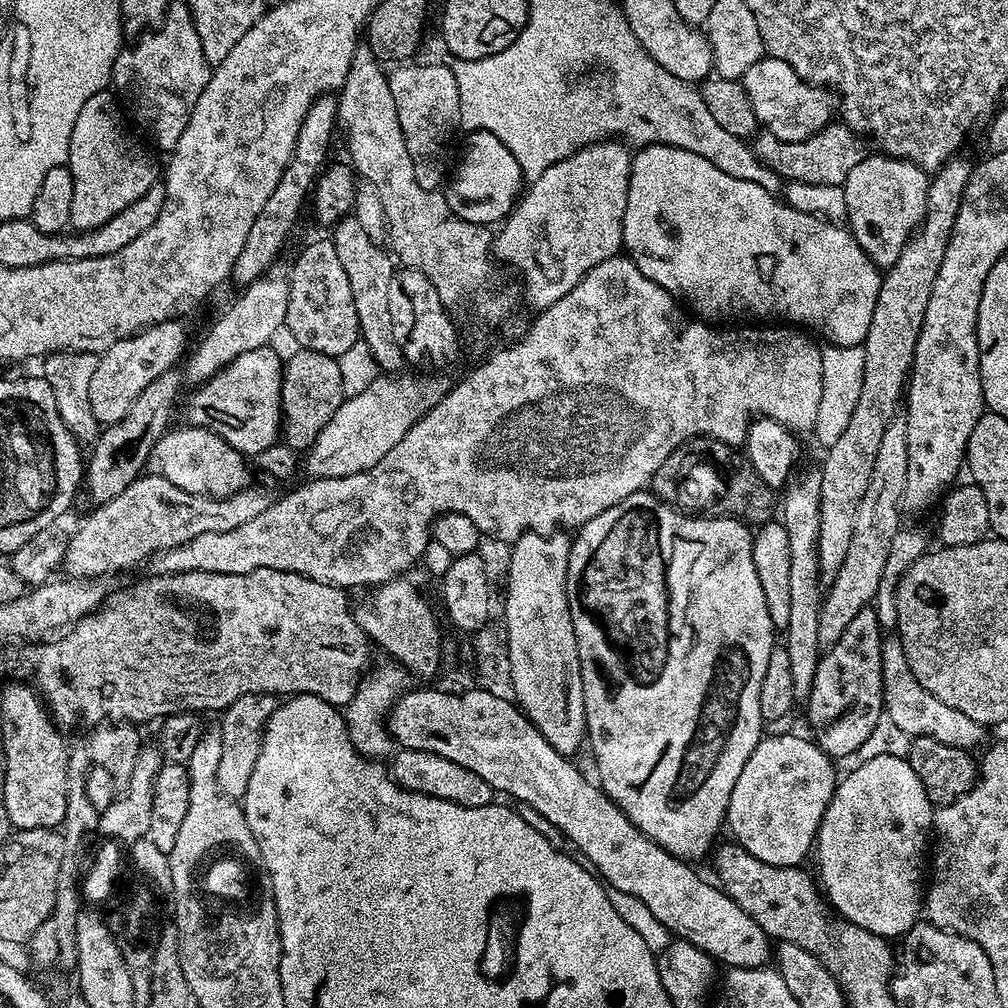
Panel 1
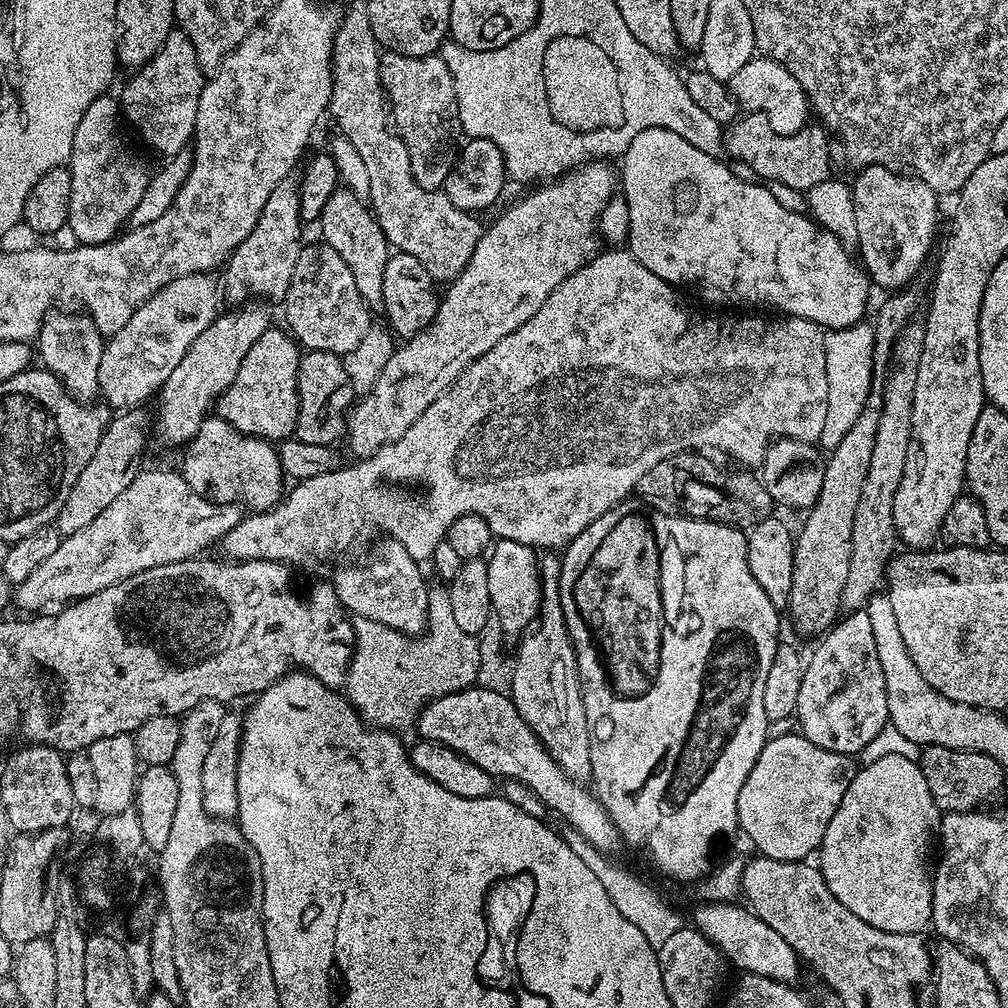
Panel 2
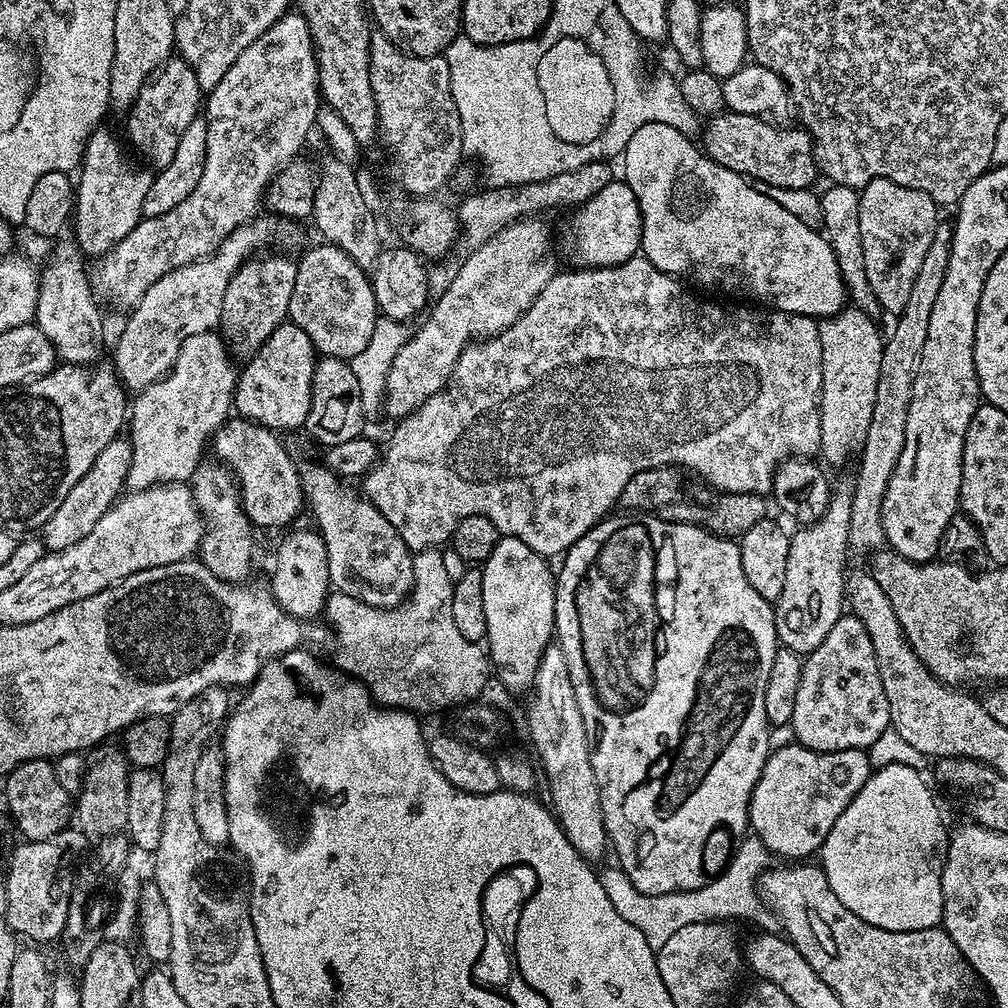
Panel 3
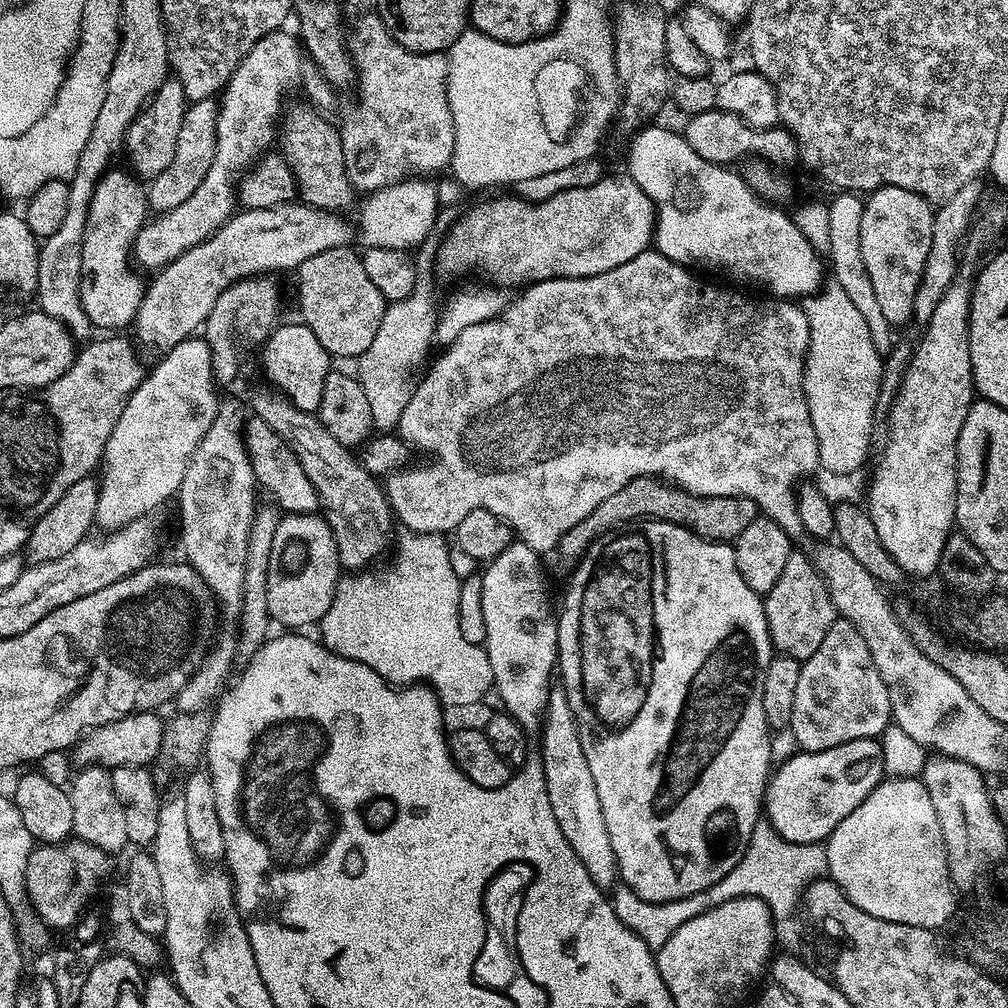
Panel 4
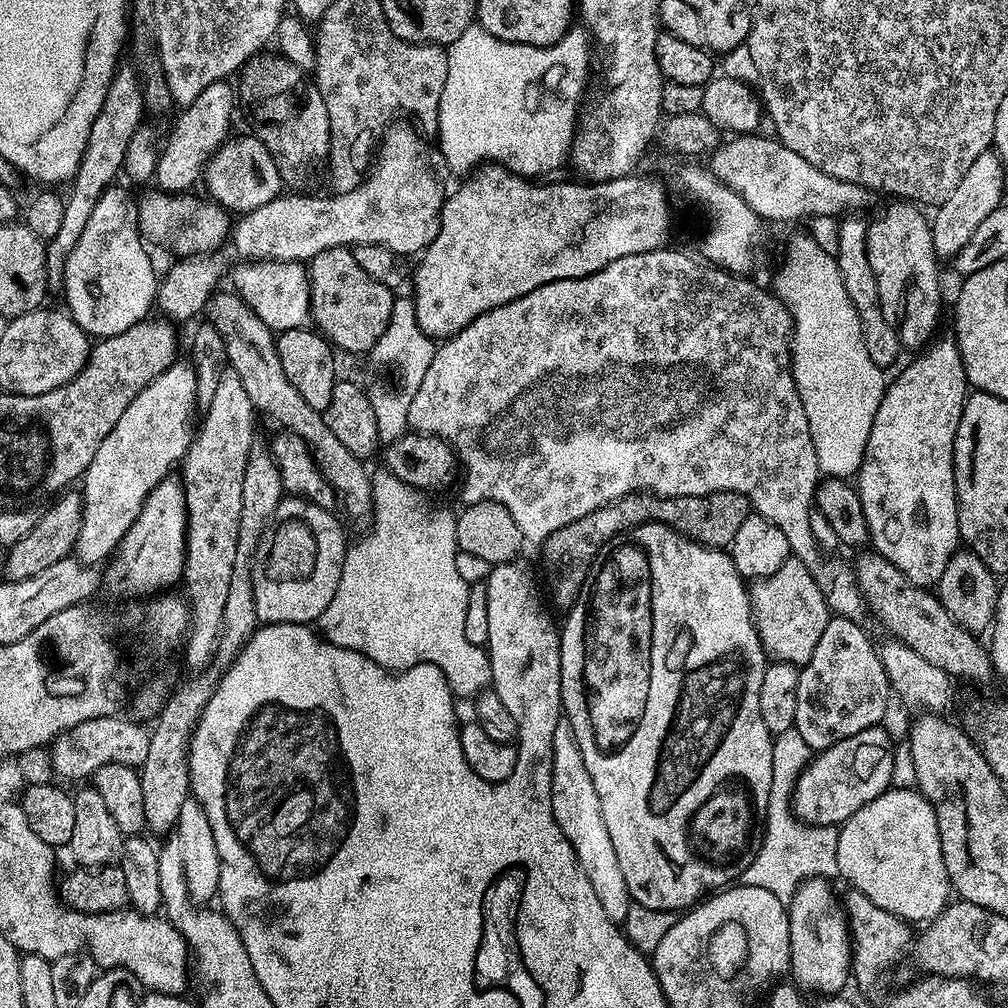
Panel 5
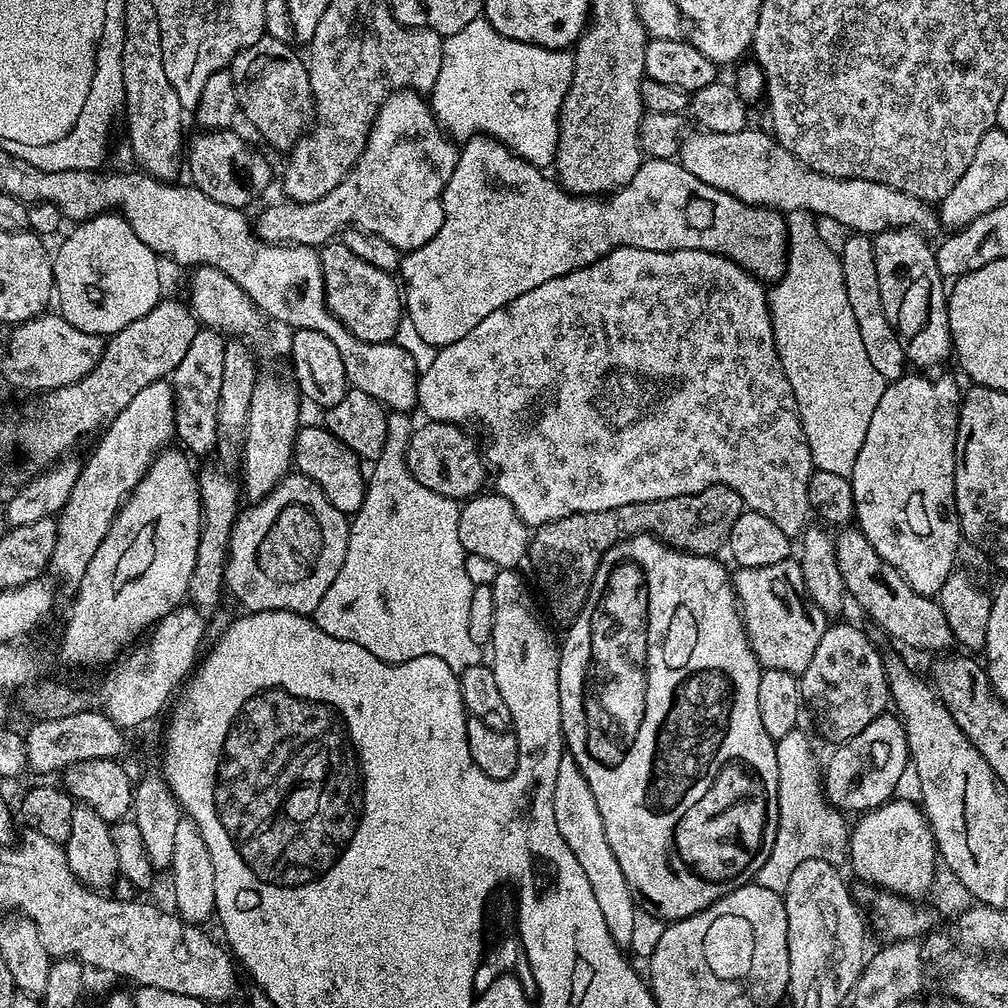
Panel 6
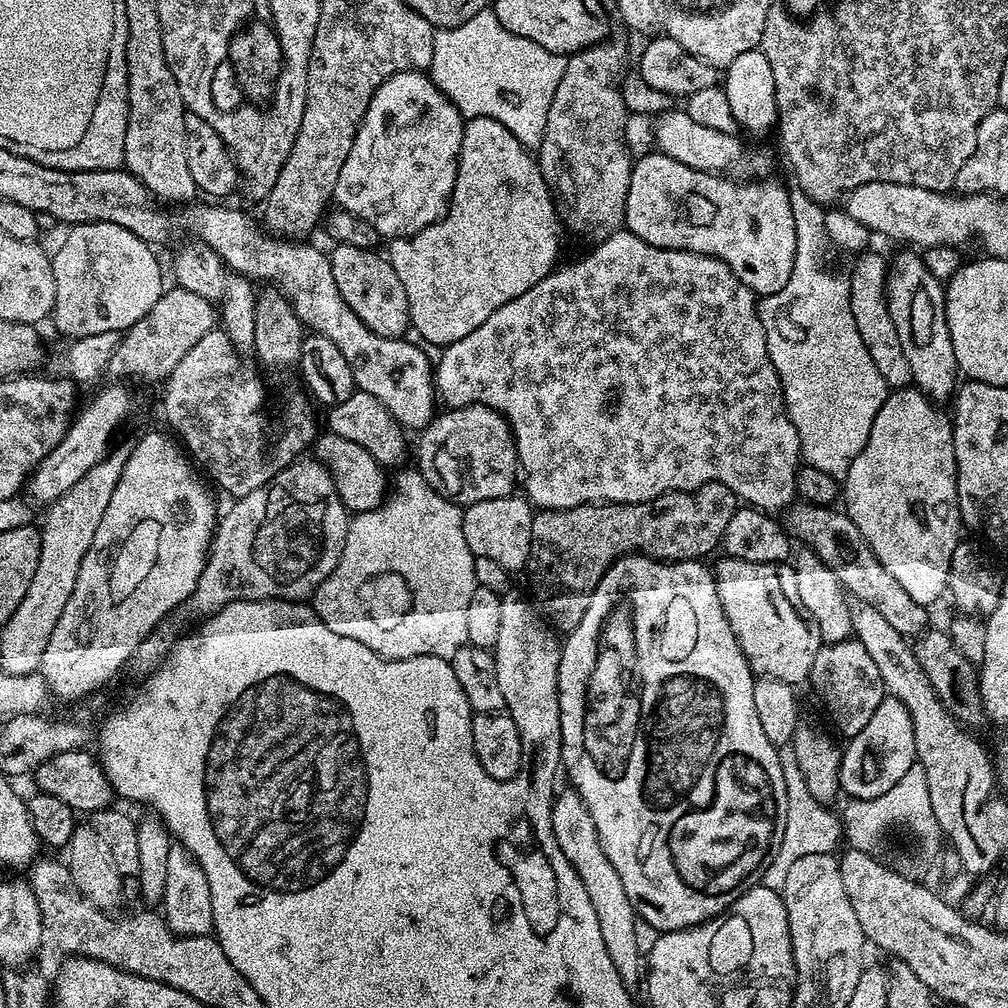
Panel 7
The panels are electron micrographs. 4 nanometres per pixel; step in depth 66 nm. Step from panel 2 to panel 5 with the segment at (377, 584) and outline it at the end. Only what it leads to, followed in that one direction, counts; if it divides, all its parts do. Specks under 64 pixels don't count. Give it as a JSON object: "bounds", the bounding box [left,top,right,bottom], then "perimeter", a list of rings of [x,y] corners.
{"bounds":[207,291,372,521],"perimeter":[[[217,291],[208,301],[207,323],[218,330],[224,343],[227,363],[238,372],[238,378],[242,380],[243,389],[250,396],[255,411],[260,414],[265,412],[280,423],[281,429],[298,434],[298,438],[306,441],[316,459],[316,465],[320,467],[320,473],[332,483],[349,518],[367,521],[372,515],[372,477],[369,469],[364,469],[365,461],[350,454],[350,450],[346,450],[346,446],[342,446],[342,442],[330,434],[330,426],[326,426],[322,413],[311,408],[302,394],[294,390],[290,378],[286,378],[286,370],[282,370],[272,329],[265,326],[262,318],[258,318],[258,314],[254,314],[254,310],[250,310],[250,306],[235,291],[224,291]]]}

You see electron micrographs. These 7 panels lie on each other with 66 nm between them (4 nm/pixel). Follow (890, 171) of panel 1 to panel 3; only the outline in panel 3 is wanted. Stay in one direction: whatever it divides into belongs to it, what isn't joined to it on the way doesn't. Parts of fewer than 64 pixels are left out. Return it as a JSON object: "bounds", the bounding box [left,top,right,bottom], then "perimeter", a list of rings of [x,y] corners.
{"bounds":[858,178,938,314],"perimeter":[[[874,178],[865,188],[859,189],[858,227],[862,229],[862,254],[866,257],[866,278],[870,278],[870,290],[874,290],[874,298],[881,309],[899,314],[902,306],[906,306],[910,298],[910,290],[914,287],[914,278],[918,278],[918,270],[926,259],[926,250],[930,250],[930,242],[934,242],[934,230],[938,223],[938,205],[930,194],[922,190],[914,190],[910,186],[898,186],[898,182],[890,182],[886,178]]]}

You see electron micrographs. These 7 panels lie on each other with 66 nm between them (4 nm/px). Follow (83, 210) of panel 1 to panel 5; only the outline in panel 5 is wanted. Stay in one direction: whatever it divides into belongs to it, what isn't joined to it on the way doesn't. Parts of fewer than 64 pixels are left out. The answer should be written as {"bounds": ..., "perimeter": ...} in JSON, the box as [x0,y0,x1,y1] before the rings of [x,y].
{"bounds":[62,186,158,338],"perimeter":[[[109,186],[98,198],[78,246],[70,252],[64,271],[62,295],[72,321],[89,337],[103,338],[130,330],[156,304],[158,272],[152,269],[140,235],[137,201],[124,188]]]}

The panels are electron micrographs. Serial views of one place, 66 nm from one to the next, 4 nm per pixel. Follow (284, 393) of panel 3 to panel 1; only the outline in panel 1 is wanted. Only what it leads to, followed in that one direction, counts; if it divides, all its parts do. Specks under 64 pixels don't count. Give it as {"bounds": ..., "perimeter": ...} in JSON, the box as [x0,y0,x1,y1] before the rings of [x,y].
{"bounds":[187,349,285,458],"perimeter":[[[274,349],[246,350],[246,354],[238,354],[234,362],[199,385],[188,400],[187,423],[193,428],[209,428],[246,458],[254,458],[266,446],[277,443],[282,436],[280,399],[285,361]]]}

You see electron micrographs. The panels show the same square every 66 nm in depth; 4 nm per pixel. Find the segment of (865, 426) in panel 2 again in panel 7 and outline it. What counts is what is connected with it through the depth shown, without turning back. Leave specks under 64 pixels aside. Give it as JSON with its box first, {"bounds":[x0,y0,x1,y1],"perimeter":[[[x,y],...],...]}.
{"bounds":[714,555,822,686],"perimeter":[[[725,555],[723,559],[714,564],[718,602],[722,602],[722,610],[730,622],[730,630],[734,630],[734,638],[738,638],[738,646],[753,673],[757,677],[778,678],[778,682],[793,686],[805,683],[814,666],[814,658],[818,658],[822,641],[818,634],[818,622],[810,618],[806,606],[802,606],[802,598],[798,598],[798,581],[794,578],[791,563],[742,562],[729,555]]]}

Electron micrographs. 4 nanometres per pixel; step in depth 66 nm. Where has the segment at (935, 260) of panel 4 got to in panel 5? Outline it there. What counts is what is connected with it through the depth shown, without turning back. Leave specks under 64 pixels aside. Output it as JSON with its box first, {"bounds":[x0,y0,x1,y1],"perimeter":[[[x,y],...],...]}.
{"bounds":[931,150,1006,258],"perimeter":[[[989,150],[978,154],[978,159],[966,170],[966,178],[958,182],[958,187],[946,202],[942,202],[936,209],[936,217],[931,217],[932,237],[934,238],[934,250],[937,257],[951,258],[958,254],[974,230],[978,230],[978,222],[984,221],[986,214],[990,214],[995,208],[1001,207],[1004,196],[1004,184],[1006,178],[1002,174],[1002,162],[997,158],[995,151]]]}

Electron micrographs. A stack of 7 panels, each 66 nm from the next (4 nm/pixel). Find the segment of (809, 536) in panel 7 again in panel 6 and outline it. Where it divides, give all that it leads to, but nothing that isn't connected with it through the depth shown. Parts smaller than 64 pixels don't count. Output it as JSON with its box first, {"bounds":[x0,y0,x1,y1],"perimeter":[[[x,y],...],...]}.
{"bounds":[834,526,954,654],"perimeter":[[[844,526],[837,532],[840,533],[835,533],[834,543],[838,570],[842,574],[845,593],[851,599],[852,596],[856,599],[857,606],[874,623],[881,624],[886,635],[893,636],[898,643],[905,644],[908,648],[917,648],[920,652],[936,652],[932,654],[940,654],[951,649],[948,647],[953,647],[954,641],[950,634],[950,626],[946,622],[946,614],[942,614],[939,603],[933,597],[918,594],[918,590],[914,590],[914,586],[910,586],[910,582],[906,582],[906,578],[902,578],[902,574],[898,574],[898,570],[894,570],[894,566],[890,566],[890,562],[886,562],[886,558],[882,558],[878,550],[874,550],[874,546],[870,546],[859,527]]]}

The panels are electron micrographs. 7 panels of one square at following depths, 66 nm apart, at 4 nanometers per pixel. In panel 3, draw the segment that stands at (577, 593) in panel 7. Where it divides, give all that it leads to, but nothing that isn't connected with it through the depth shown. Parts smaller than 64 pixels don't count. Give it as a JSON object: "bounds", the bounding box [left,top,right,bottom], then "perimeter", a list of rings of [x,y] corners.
{"bounds":[618,466,769,538],"perimeter":[[[675,466],[642,470],[638,474],[634,474],[634,478],[630,478],[630,482],[626,482],[618,501],[619,507],[624,510],[635,510],[640,514],[657,516],[675,524],[693,524],[706,529],[707,532],[714,533],[715,536],[729,538],[744,536],[746,530],[750,530],[750,526],[754,526],[769,515],[768,508],[764,505],[766,502],[764,496],[759,496],[753,492],[717,492],[715,488],[701,486],[699,483],[696,483],[697,485],[691,484],[690,481],[684,480],[684,476],[685,473]]]}

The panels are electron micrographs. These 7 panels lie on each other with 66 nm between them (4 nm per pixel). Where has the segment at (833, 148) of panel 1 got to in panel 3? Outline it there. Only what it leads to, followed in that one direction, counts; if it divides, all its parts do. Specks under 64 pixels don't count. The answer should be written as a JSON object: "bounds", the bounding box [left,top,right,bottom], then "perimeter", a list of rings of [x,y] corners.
{"bounds":[702,110,818,188],"perimeter":[[[725,110],[707,117],[702,128],[702,151],[718,162],[718,166],[726,166],[726,170],[734,170],[740,176],[751,178],[768,188],[812,188],[818,180],[812,135],[802,126],[788,127],[771,124],[750,114]]]}

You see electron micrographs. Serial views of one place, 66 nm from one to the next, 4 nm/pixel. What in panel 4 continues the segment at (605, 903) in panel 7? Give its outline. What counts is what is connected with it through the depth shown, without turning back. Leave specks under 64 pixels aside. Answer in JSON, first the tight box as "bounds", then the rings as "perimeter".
{"bounds":[538,686,618,890],"perimeter":[[[556,686],[551,689],[538,736],[538,755],[544,763],[546,794],[550,794],[550,810],[554,810],[554,818],[562,829],[566,842],[570,842],[570,850],[574,850],[574,854],[578,854],[578,862],[586,866],[586,874],[594,878],[601,890],[611,889],[618,880],[614,846],[610,846],[610,830],[606,830],[606,818],[602,818],[602,802],[598,802],[598,790],[594,790],[594,777],[590,774],[586,754],[582,754],[578,722],[574,718],[574,710],[570,710],[570,702],[563,687]]]}

